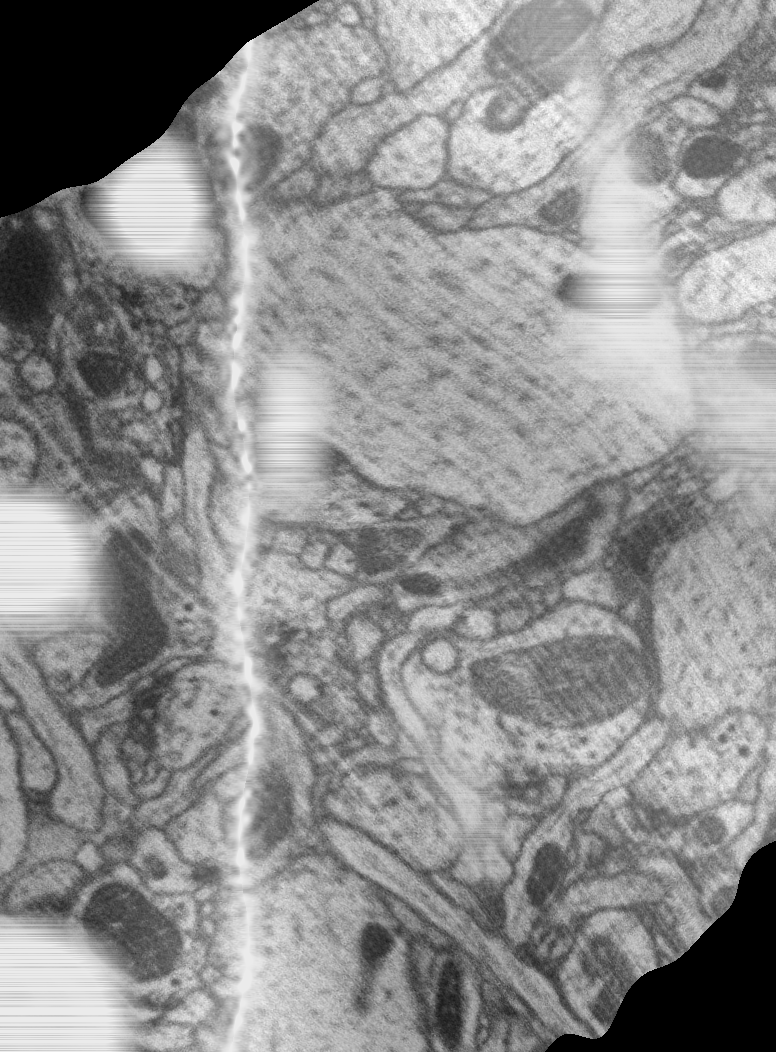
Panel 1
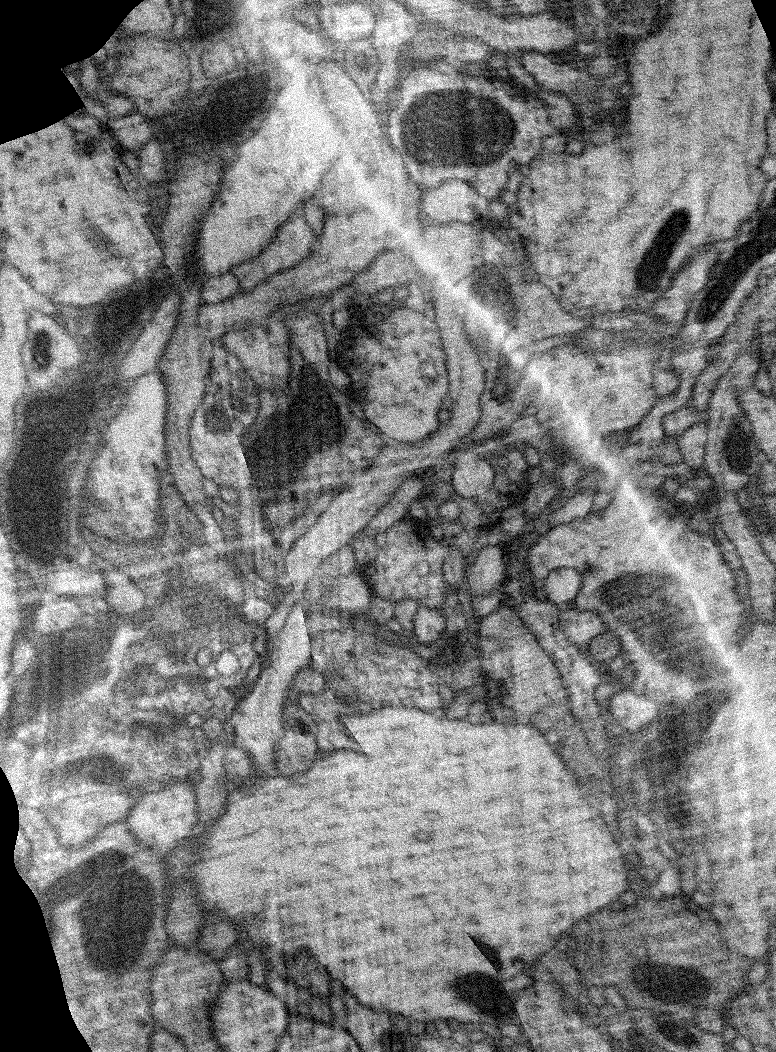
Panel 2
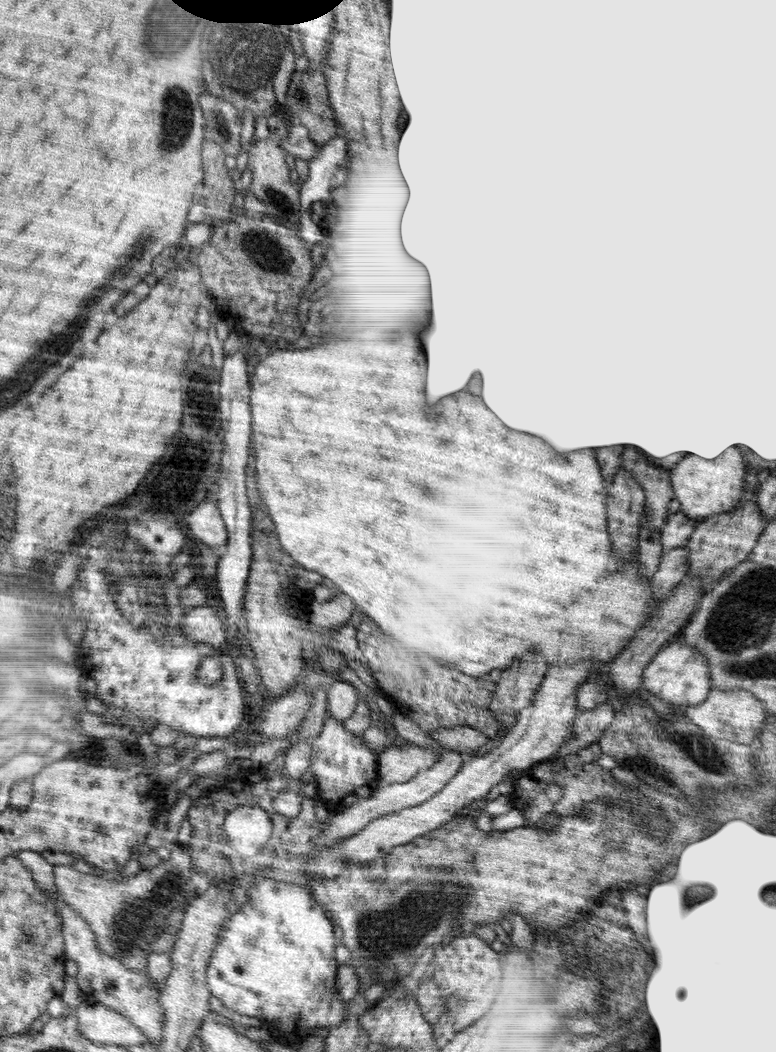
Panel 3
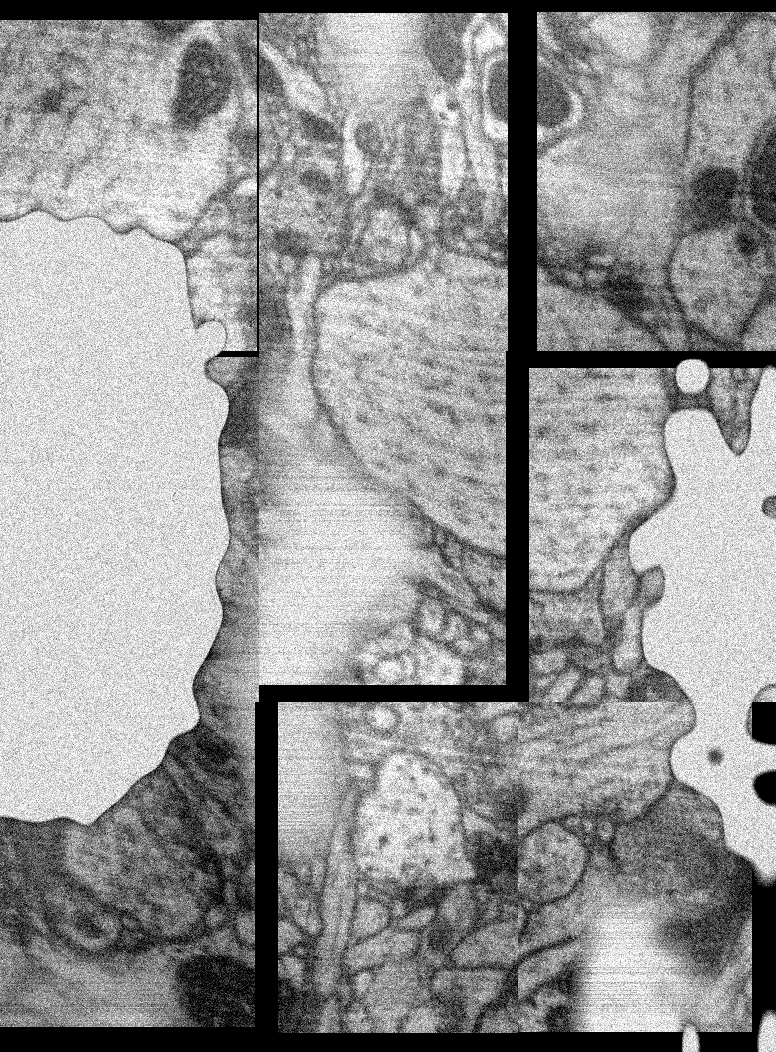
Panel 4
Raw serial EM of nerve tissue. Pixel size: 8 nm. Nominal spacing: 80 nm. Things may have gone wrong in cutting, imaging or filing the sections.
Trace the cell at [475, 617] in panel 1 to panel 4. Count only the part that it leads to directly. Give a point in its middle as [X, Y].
[270, 522]

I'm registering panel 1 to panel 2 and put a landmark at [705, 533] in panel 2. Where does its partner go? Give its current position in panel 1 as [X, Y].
[562, 767]

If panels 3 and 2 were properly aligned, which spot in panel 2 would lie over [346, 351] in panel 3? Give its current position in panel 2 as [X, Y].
[547, 925]

